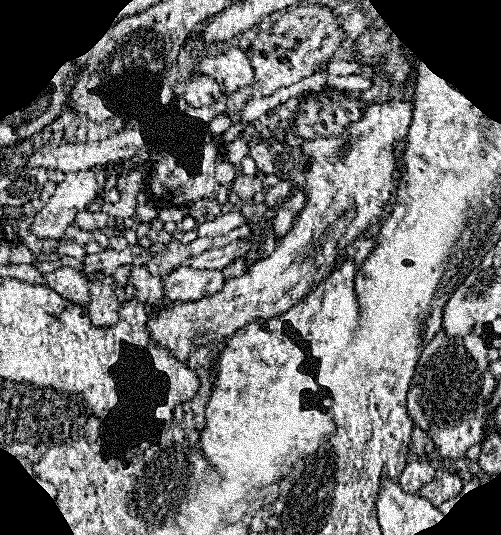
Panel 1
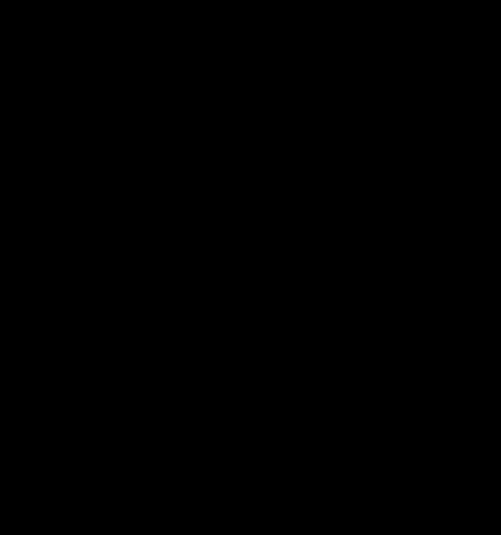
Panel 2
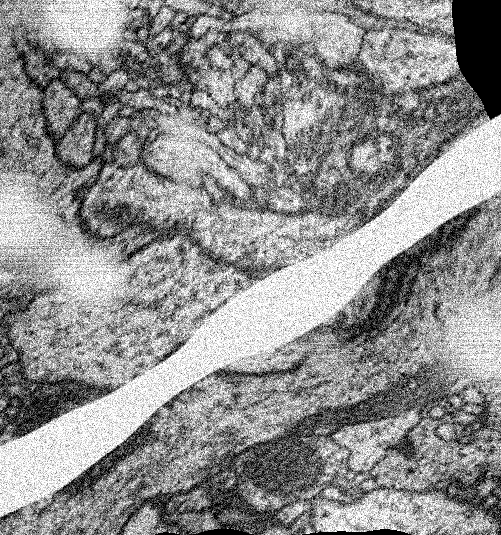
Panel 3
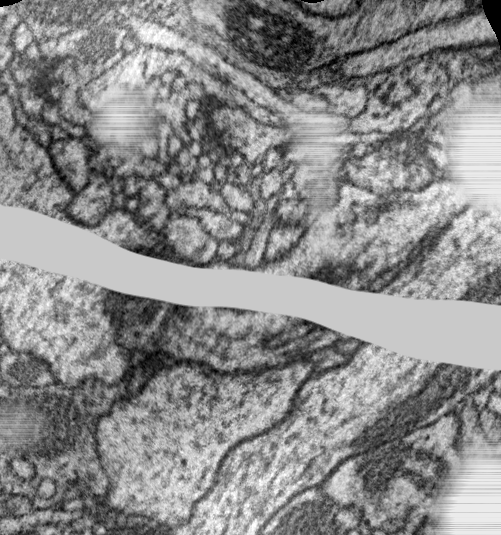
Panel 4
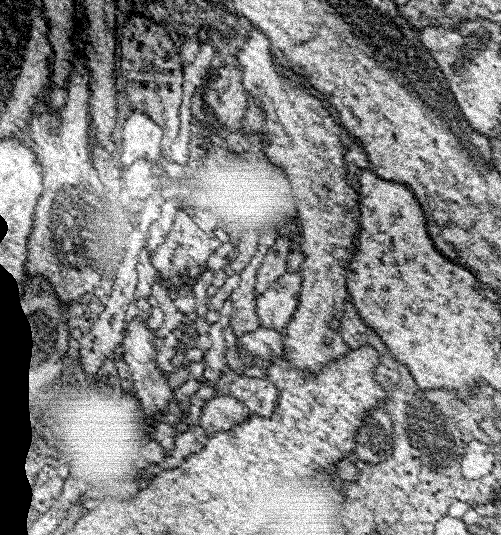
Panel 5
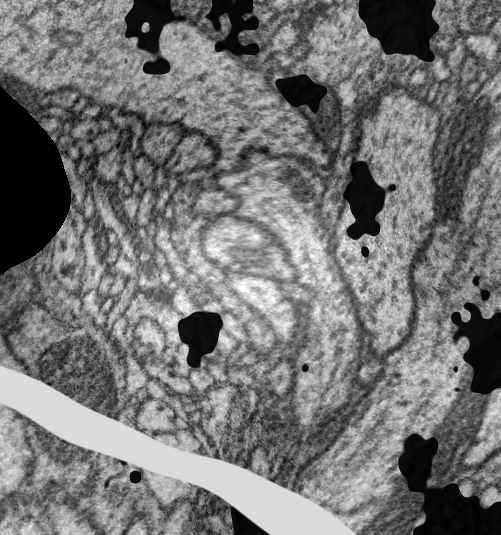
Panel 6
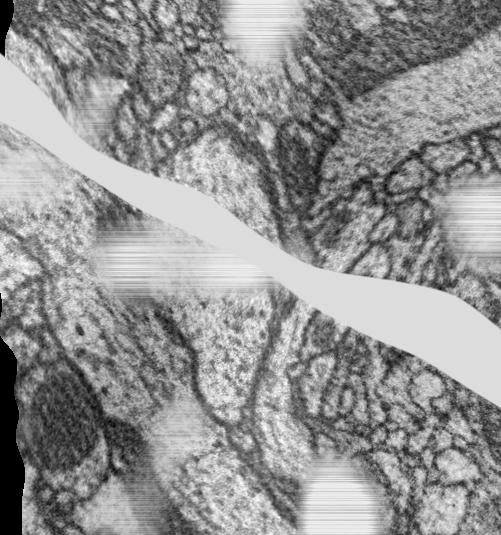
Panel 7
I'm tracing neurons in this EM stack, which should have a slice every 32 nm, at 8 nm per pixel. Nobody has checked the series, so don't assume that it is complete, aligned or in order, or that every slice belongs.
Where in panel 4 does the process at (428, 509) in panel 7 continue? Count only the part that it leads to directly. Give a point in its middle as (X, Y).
(352, 101)

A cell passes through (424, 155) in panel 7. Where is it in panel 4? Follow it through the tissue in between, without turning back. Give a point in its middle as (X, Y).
(70, 154)

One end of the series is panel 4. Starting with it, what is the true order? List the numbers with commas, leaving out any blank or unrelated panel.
4, 1, 5, 3, 6, 7

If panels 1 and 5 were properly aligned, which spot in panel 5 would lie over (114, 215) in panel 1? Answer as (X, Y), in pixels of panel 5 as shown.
(176, 329)

